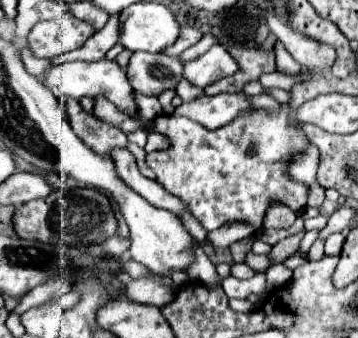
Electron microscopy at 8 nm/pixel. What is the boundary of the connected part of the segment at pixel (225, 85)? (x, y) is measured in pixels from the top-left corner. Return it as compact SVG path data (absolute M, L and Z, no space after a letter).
M233 47L229 49L233 59L239 63L239 71L227 79L221 79L219 83L213 83L211 87L206 87L204 93L207 96L214 96L219 93L239 93L241 87L247 81L257 81L261 73L271 73L275 71L275 55L265 53L263 49L243 49L243 47Z

